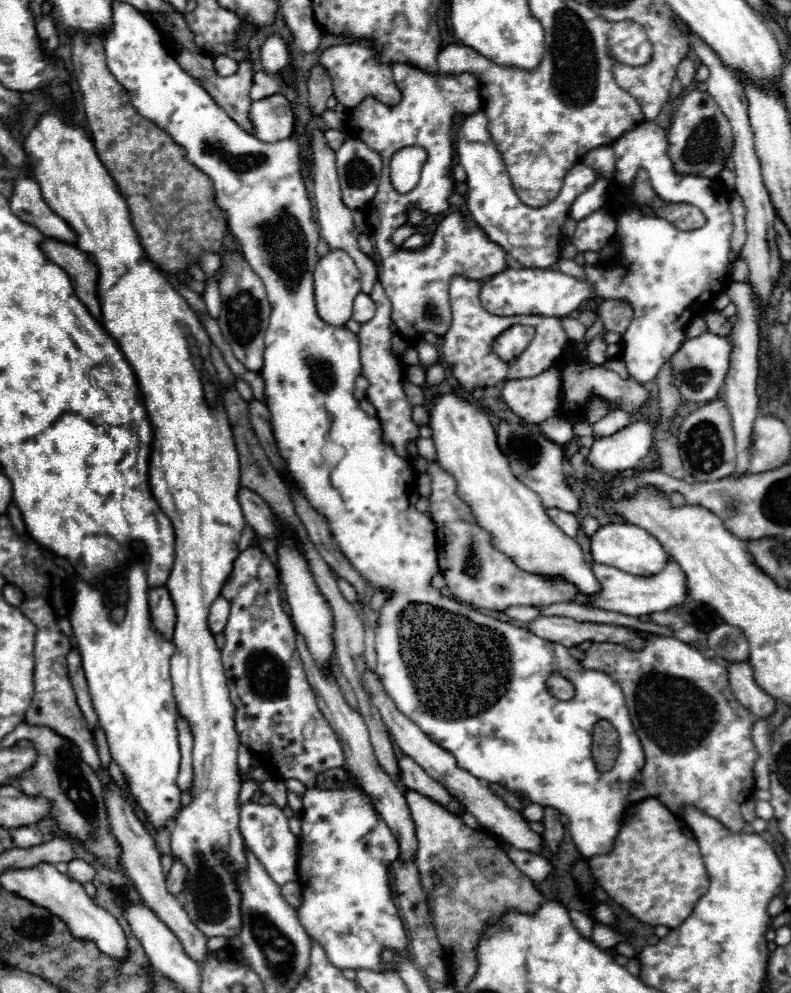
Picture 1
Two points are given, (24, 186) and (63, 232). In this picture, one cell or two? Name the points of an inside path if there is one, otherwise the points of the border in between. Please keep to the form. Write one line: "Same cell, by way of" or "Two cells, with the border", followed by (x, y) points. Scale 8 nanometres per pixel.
Same cell, by way of (33, 201)

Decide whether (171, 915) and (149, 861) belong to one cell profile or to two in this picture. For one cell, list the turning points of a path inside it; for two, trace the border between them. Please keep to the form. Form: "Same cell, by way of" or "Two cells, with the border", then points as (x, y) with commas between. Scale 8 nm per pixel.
Same cell, by way of (161, 891)

